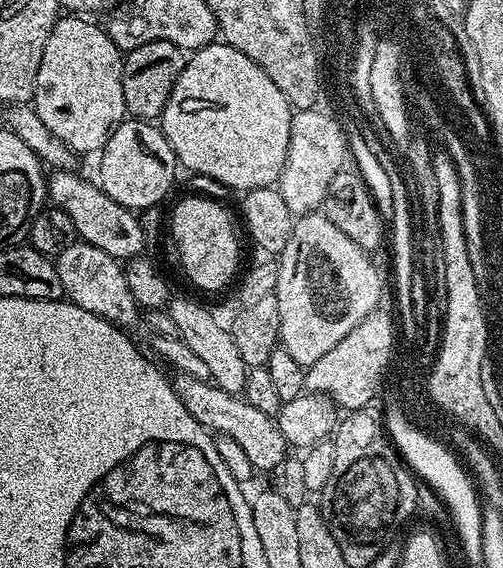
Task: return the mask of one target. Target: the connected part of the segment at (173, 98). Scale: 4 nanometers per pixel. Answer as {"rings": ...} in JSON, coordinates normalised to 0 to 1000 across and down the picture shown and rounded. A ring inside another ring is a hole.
{"rings":[[[429,70],[417,81],[404,81],[374,100],[368,120],[360,127],[360,134],[352,134],[352,148],[344,148],[344,162],[324,192],[320,227],[324,238],[336,246],[354,290],[362,298],[366,292],[368,298],[382,299],[388,306],[406,306],[408,312],[421,313],[423,319],[437,320],[439,326],[453,327],[459,335],[489,338],[493,335],[509,335],[521,327],[545,329],[553,322],[555,305],[563,301],[563,290],[567,289],[567,275],[575,268],[575,232],[579,231],[581,199],[583,188],[559,162],[559,155],[551,155],[551,148],[543,148],[543,141],[535,141],[535,134],[527,134],[527,127],[517,116],[503,113],[503,106],[495,106],[495,99],[471,92],[471,85]]]}

